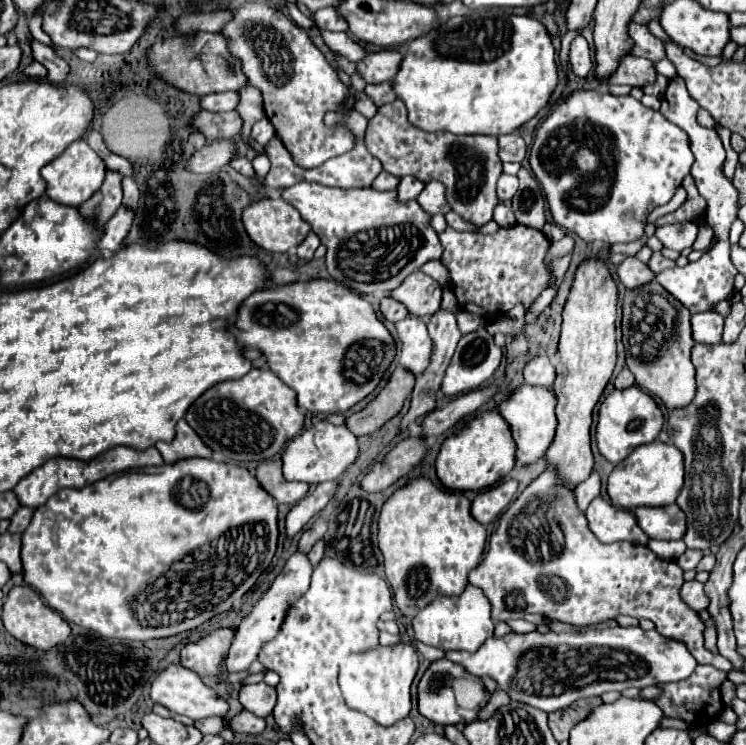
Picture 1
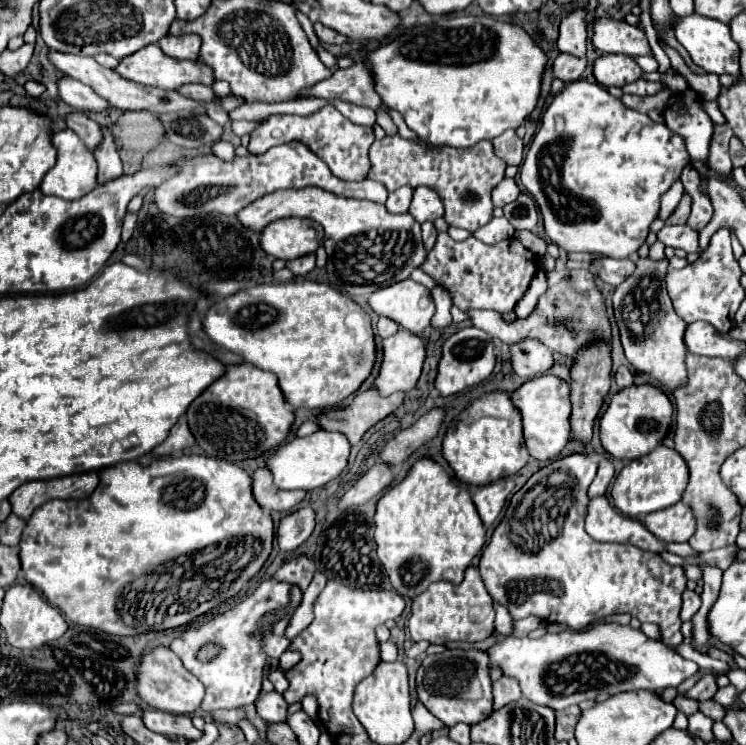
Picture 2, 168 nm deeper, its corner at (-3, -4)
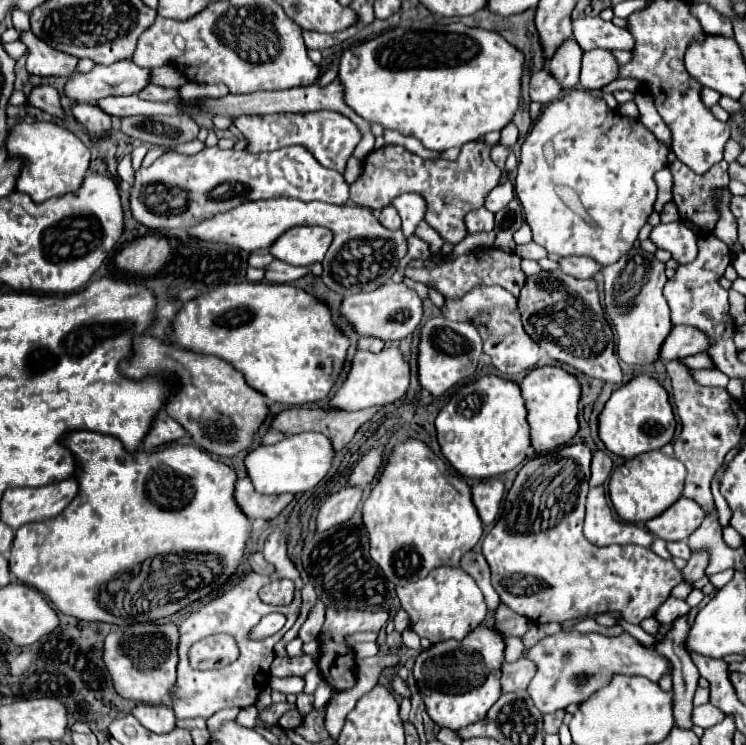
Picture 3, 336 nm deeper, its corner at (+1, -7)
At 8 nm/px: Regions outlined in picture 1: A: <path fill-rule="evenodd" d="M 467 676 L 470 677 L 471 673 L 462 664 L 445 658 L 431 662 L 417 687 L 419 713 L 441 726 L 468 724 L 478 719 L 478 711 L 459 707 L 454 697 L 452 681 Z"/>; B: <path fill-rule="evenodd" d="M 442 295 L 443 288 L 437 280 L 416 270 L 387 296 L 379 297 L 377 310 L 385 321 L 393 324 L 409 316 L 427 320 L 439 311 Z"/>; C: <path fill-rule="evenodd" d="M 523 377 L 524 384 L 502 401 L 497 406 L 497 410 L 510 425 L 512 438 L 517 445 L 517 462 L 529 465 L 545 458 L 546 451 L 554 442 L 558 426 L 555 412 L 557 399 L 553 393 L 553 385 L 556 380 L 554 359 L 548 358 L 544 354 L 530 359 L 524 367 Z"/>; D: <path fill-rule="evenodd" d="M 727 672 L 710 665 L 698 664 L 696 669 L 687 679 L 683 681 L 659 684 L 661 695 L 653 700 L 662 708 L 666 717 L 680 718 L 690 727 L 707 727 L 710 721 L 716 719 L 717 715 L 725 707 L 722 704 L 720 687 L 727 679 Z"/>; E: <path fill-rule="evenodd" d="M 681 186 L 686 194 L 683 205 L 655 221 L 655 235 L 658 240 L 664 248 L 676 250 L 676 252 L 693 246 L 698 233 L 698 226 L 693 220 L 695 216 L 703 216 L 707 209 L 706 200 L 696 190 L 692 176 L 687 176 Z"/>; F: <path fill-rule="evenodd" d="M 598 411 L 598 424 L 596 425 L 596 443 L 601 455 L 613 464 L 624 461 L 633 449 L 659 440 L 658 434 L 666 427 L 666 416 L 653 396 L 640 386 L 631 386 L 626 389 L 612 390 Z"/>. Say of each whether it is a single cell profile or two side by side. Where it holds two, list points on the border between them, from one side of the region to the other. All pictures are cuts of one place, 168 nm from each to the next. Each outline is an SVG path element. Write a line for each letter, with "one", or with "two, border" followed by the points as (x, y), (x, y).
A: one
B: two, border (387, 296), (397, 300), (409, 315)
C: two, border (525, 382), (546, 386), (552, 390)
D: one
E: two, border (692, 222), (689, 220), (671, 222), (661, 224), (655, 228)
F: one

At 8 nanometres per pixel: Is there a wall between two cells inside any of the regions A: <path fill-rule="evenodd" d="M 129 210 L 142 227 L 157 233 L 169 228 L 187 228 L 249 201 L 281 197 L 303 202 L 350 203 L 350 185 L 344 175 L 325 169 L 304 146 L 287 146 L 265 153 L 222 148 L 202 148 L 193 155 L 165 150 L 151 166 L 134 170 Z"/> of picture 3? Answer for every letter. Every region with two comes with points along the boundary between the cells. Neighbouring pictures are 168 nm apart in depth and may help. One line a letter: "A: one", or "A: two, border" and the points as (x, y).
A: one

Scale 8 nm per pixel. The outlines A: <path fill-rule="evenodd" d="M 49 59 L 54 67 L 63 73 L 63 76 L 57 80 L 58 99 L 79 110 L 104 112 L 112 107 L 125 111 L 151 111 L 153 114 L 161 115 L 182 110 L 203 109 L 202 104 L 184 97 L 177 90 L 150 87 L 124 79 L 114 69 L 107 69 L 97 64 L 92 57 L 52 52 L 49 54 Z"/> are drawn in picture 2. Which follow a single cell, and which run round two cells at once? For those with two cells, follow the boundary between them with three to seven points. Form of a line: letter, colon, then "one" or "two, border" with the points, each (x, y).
A: two, border (63, 74), (67, 74), (87, 84), (111, 106)

